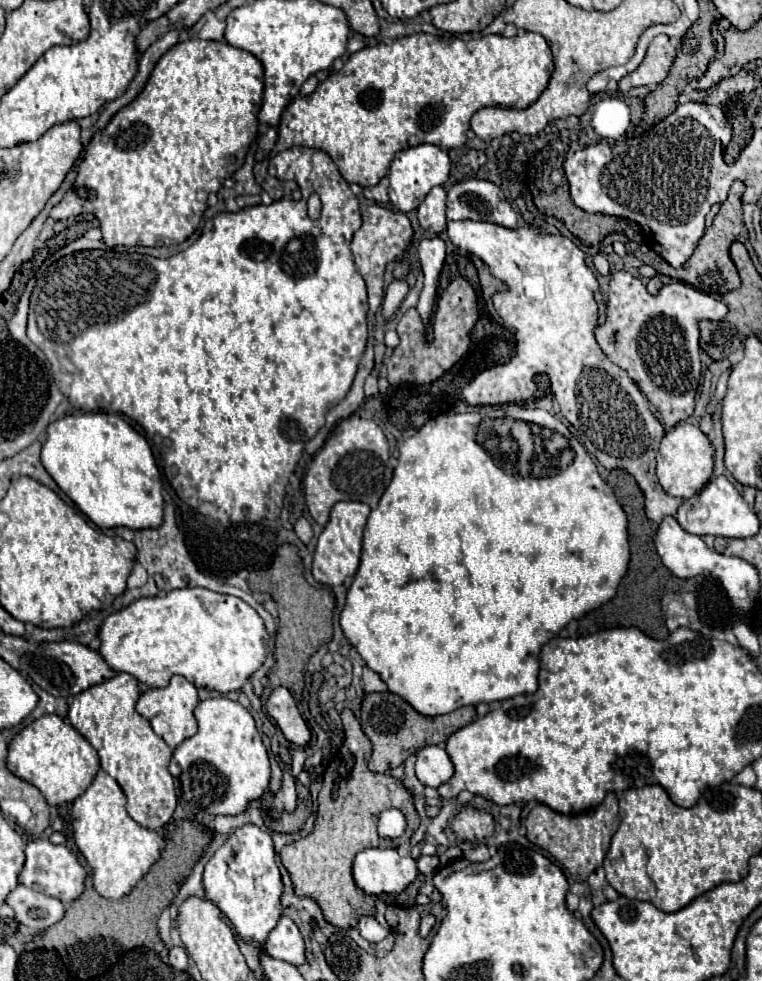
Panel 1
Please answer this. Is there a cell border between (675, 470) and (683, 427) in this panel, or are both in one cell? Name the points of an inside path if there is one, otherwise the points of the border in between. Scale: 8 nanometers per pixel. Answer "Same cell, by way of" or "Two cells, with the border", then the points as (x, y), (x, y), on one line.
Same cell, by way of (681, 449)

